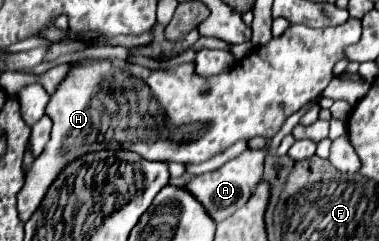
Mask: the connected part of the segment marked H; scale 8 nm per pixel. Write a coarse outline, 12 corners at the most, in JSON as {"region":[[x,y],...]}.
{"region":[[362,24],[290,26],[230,72],[76,62],[18,192],[64,164],[132,144],[200,164],[334,78]]}

